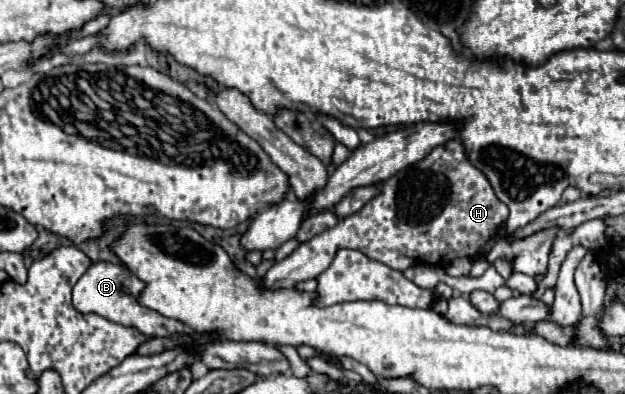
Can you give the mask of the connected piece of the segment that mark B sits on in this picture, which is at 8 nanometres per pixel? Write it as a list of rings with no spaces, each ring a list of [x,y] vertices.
[[[93,263],[89,271],[77,281],[73,287],[73,305],[81,313],[97,313],[113,323],[125,325],[125,327],[135,327],[147,337],[173,337],[177,333],[185,331],[185,325],[177,319],[167,319],[161,313],[147,309],[139,303],[139,295],[145,289],[145,283],[135,277],[131,271],[127,271],[123,265],[113,265],[113,263]]]

